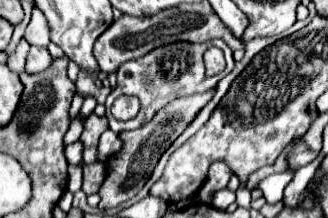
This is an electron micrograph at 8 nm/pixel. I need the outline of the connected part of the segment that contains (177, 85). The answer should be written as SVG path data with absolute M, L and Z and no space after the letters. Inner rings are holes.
M209 40L209 44L189 44L189 42L173 42L173 44L165 44L165 46L159 46L151 52L147 52L145 56L137 58L137 60L131 60L127 62L125 66L121 66L117 70L117 88L107 96L105 102L107 120L109 120L109 128L113 132L123 132L123 130L133 130L133 128L141 128L141 124L145 124L147 120L153 118L153 114L157 112L157 108L163 108L165 104L169 104L169 100L177 98L177 96L187 96L187 94L193 94L193 92L207 92L209 88L215 88L217 82L227 76L231 70L233 70L233 54L231 54L231 48L223 42L223 40ZM209 46L217 46L225 52L225 60L227 60L227 66L221 74L217 76L211 76L207 78L205 76L205 64L203 64L203 54ZM119 96L137 96L139 102L141 102L141 108L139 108L139 114L127 122L119 122L113 118L111 113L111 107L113 100L119 98Z

